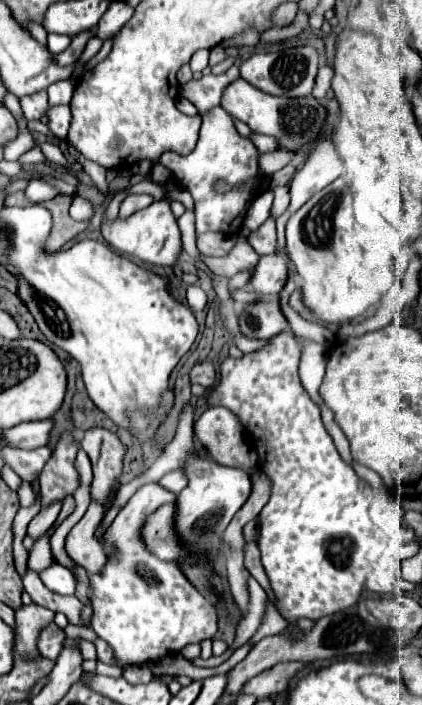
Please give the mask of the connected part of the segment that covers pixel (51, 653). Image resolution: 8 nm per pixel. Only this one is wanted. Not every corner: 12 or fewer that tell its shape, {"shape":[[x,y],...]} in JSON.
{"shape":[[49,624],[39,636],[39,652],[55,660],[63,650],[65,632]]}

